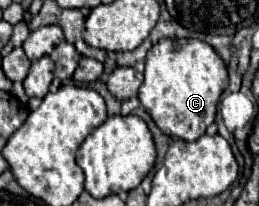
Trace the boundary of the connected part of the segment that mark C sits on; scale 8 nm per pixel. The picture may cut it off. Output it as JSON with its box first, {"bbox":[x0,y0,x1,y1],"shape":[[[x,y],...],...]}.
{"bbox":[139,38,227,140],"shape":[[[163,38],[147,52],[139,100],[167,136],[197,140],[215,122],[217,102],[227,86],[227,66],[213,46],[197,38]]]}

